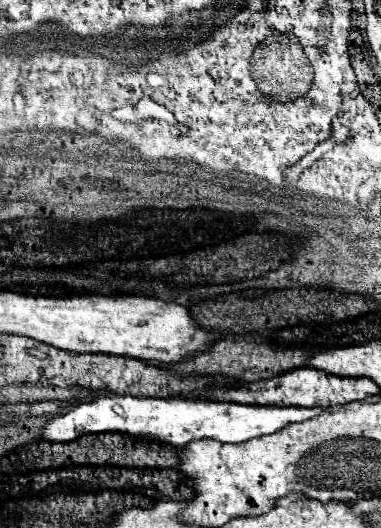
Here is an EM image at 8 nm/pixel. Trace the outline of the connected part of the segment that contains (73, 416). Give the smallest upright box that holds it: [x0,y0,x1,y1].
[42,395,322,447]

